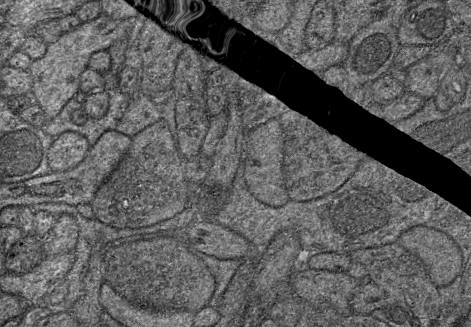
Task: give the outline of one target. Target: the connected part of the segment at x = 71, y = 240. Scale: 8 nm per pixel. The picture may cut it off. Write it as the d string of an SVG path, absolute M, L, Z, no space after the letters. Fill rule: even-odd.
M61 214L49 234L42 238L43 258L69 253L75 250L79 238L79 227L73 216Z

